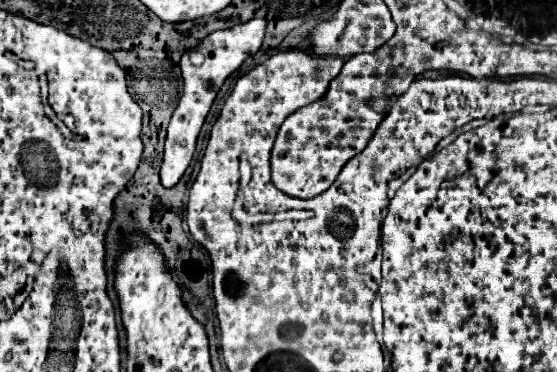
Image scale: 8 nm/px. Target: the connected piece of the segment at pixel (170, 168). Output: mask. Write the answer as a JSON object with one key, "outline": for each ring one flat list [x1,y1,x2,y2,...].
{"outline":[[252,19,244,25,234,25,232,29,210,33,206,39,202,39,192,49,192,51,200,51,206,57,202,67,194,67,188,59,188,53,182,57,180,69,182,69,182,79,184,79,184,91,182,91,178,107,174,109,174,115,172,115,170,125,167,128,164,161,162,161,162,169,160,169,160,179,162,179,162,185,166,189,174,187,180,181,180,177,184,175,184,171,188,169,192,155,194,155,194,149,196,149,196,137,200,133,200,127,202,127,202,123,210,111,210,105,212,105,216,93,224,85,226,77,232,71,236,71,248,55,254,55,260,49,262,39,264,39,264,29,266,29,264,19]]}

